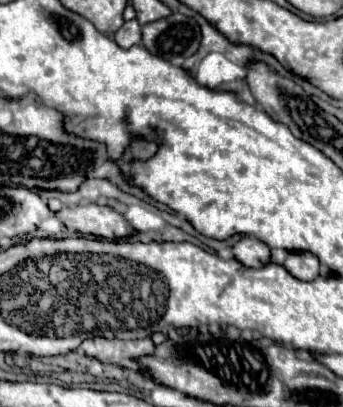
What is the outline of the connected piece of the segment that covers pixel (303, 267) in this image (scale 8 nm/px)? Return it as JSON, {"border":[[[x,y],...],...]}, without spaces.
{"border":[[[290,252],[284,262],[284,268],[298,280],[314,280],[318,276],[318,266],[320,266],[318,258],[312,256],[310,252],[300,252],[300,254]]]}

